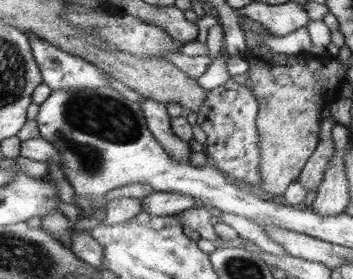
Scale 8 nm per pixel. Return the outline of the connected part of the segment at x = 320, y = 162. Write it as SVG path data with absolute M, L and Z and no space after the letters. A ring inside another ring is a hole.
M331 117L322 120L323 126L319 131L319 143L315 146L315 151L312 152L311 158L304 163L303 170L295 178L300 183L304 190L314 190L322 176L324 176L324 168L334 152L334 143L331 139L331 129L329 125L333 122Z

